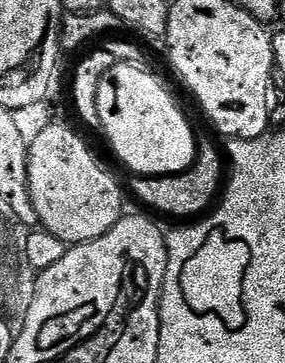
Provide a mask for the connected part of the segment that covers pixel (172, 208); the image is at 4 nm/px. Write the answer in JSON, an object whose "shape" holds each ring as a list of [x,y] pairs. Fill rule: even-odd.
{"shape":[[[200,137],[195,152],[195,163],[187,170],[183,170],[179,174],[135,176],[130,180],[132,181],[132,192],[148,206],[148,208],[146,207],[148,211],[156,210],[156,212],[151,212],[156,215],[168,214],[171,218],[183,218],[179,220],[195,220],[216,201],[217,195],[224,185],[225,158],[220,147],[218,150],[209,139]]]}

